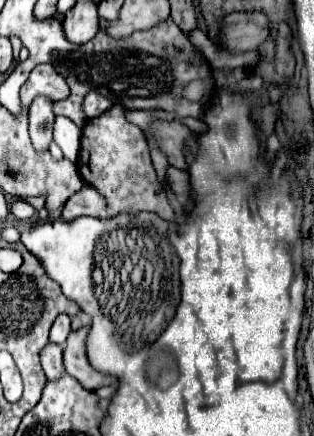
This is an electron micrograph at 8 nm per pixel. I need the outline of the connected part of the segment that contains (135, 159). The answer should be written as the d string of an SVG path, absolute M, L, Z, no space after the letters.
M115 103L103 115L89 119L87 127L83 127L81 153L77 159L77 167L83 181L97 187L99 193L107 199L109 217L115 217L119 213L151 211L161 219L175 223L173 209L167 203L163 187L159 187L159 181L155 175L151 157L149 157L147 139L137 125L127 121L125 109L119 103Z

